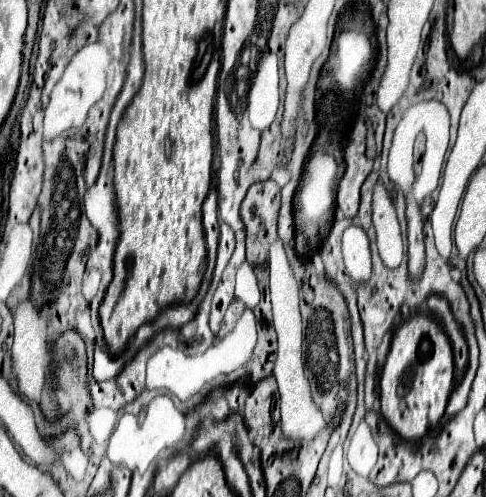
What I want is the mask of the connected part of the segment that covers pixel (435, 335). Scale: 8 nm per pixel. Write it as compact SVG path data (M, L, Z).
M424 314L412 316L396 330L390 346L390 354L387 355L386 364L379 376L380 410L383 418L402 438L420 440L430 426L430 418L428 418L430 404L436 402L438 406L446 408L446 400L452 392L452 378L454 378L454 358L452 358L452 346L448 342L448 336L442 334L440 326L432 318Z

